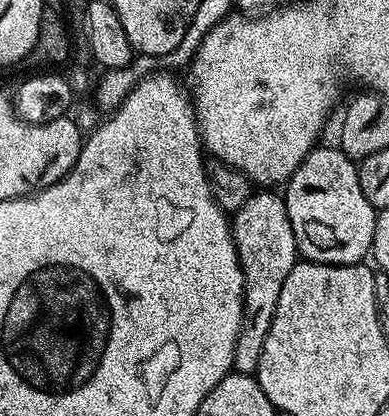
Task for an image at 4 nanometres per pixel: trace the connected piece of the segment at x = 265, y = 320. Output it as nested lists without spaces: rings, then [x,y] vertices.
[[[273,191],[254,192],[241,205],[236,206],[231,217],[233,242],[237,244],[237,254],[241,260],[241,270],[245,276],[245,314],[241,324],[241,334],[235,343],[233,369],[246,375],[256,374],[259,359],[263,355],[263,343],[279,303],[279,291],[287,275],[291,275],[299,260],[295,231],[291,231],[291,219],[287,215],[284,196]]]

